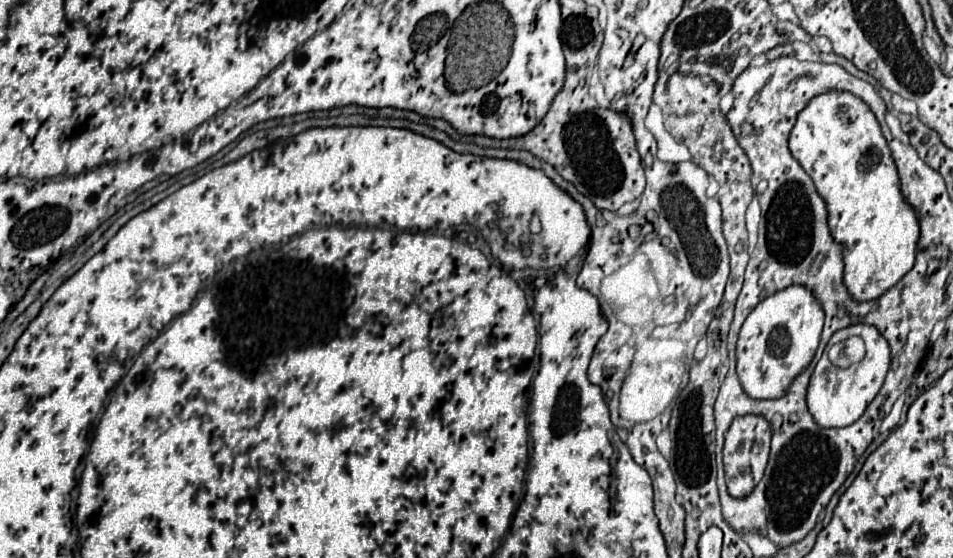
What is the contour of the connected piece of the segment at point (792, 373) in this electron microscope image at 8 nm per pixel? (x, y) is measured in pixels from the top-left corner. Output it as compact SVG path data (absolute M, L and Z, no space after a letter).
M789 286L769 298L765 298L745 320L739 342L737 342L737 374L741 380L741 386L749 398L757 400L773 400L783 398L793 382L813 360L815 350L821 340L823 330L823 310L821 304L813 298L813 294L805 286Z

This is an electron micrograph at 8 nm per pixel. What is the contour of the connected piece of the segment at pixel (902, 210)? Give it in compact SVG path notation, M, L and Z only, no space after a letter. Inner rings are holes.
M827 90L825 94L811 98L805 110L797 114L797 122L789 136L789 150L801 168L811 174L819 196L827 204L831 236L837 244L843 244L843 284L847 292L859 302L879 298L913 268L919 238L919 218L913 206L909 206L907 198L901 194L897 166L875 114L855 94Z

